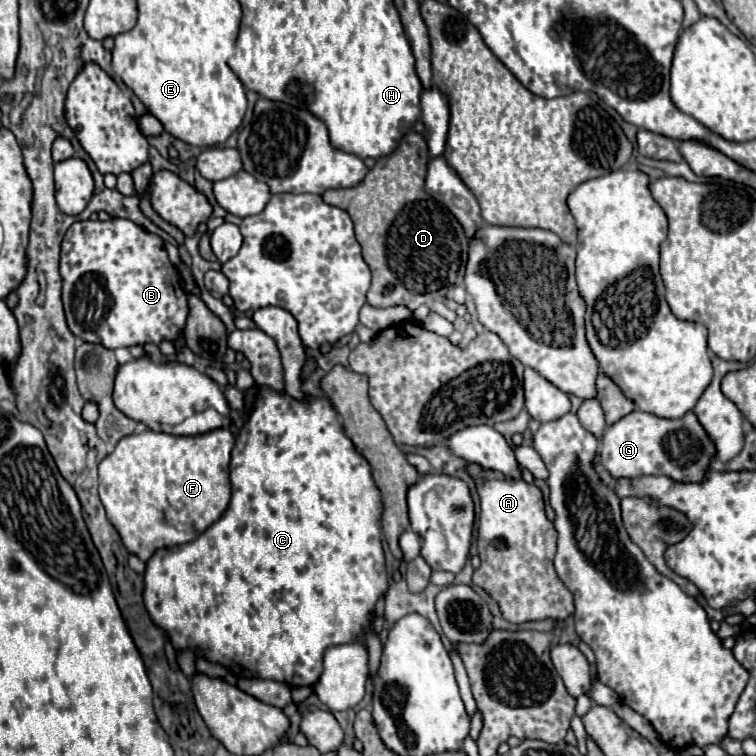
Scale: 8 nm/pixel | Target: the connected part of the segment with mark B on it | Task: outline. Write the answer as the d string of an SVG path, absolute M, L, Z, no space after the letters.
M112 217L108 221L78 221L74 223L62 241L62 303L66 311L68 329L82 341L106 345L106 349L134 347L162 341L174 343L188 317L188 293L184 291L182 277L176 265L170 263L164 239L144 231L130 219Z

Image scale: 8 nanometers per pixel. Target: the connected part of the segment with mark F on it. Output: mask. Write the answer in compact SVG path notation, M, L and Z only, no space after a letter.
M138 423L136 433L140 435L122 437L114 453L100 463L98 493L106 509L106 517L120 533L128 553L136 555L142 561L148 561L160 545L180 545L194 541L228 509L232 495L228 463L230 451L234 447L234 435L226 429L216 429L196 437L174 437L166 433L156 433L142 423Z

